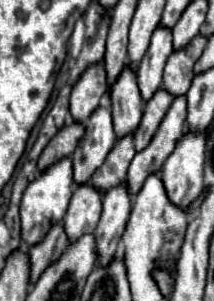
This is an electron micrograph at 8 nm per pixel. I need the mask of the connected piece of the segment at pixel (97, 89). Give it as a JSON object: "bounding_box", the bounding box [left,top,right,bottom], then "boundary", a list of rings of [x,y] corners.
{"bounding_box":[70,64,106,122],"boundary":[[[102,64],[90,66],[76,82],[70,96],[70,114],[74,122],[84,122],[100,106],[100,98],[106,94],[106,70]]]}

